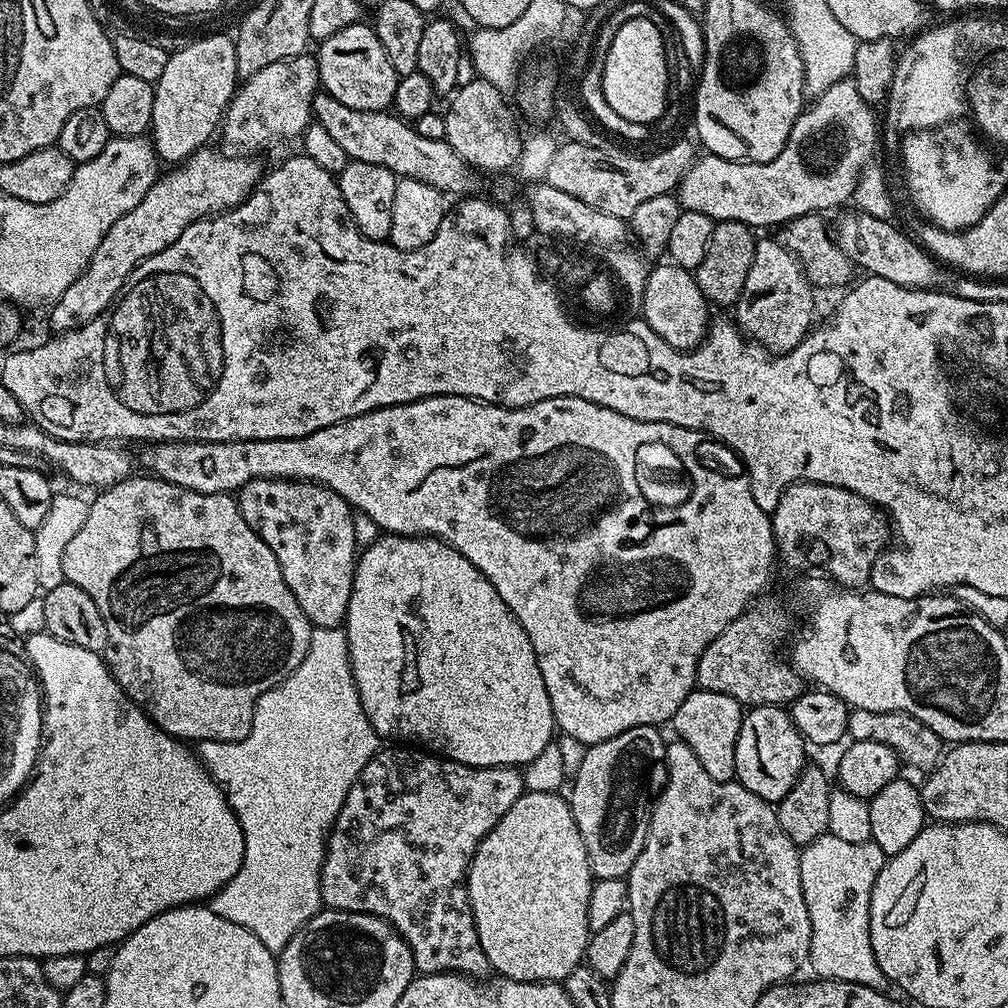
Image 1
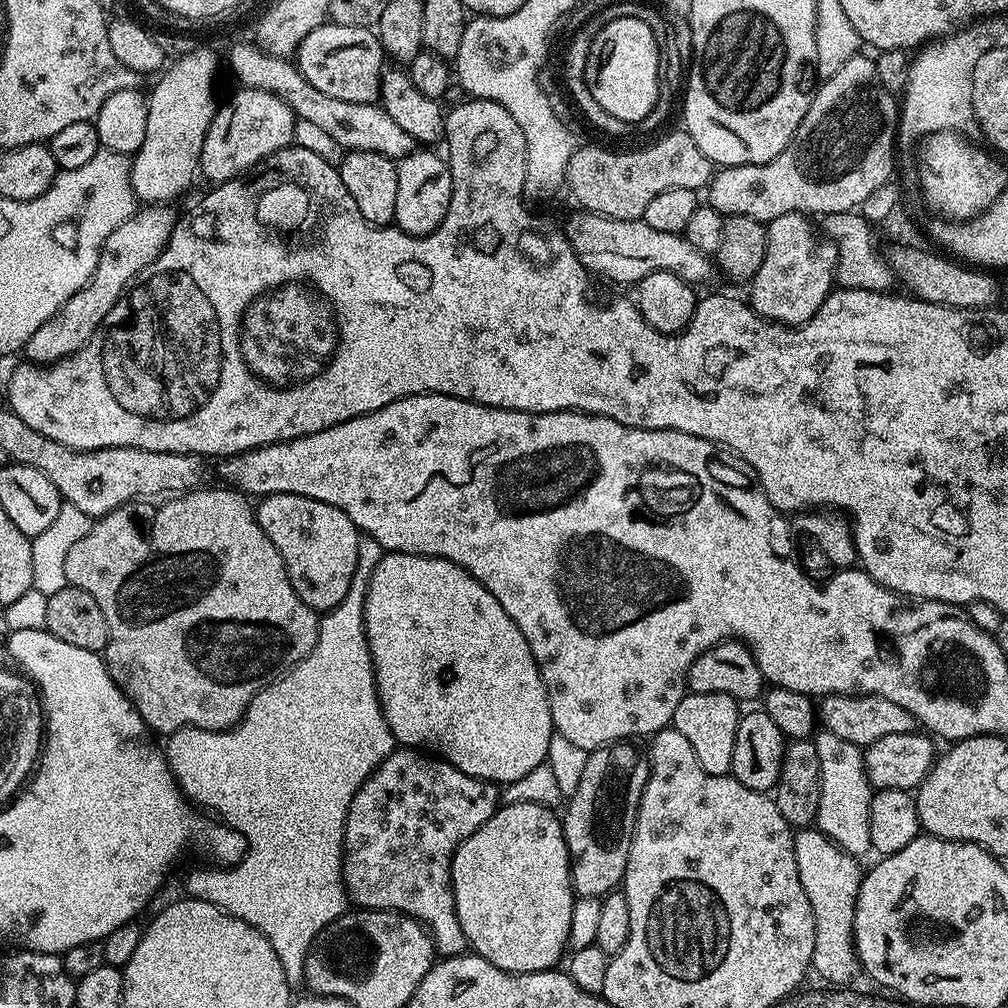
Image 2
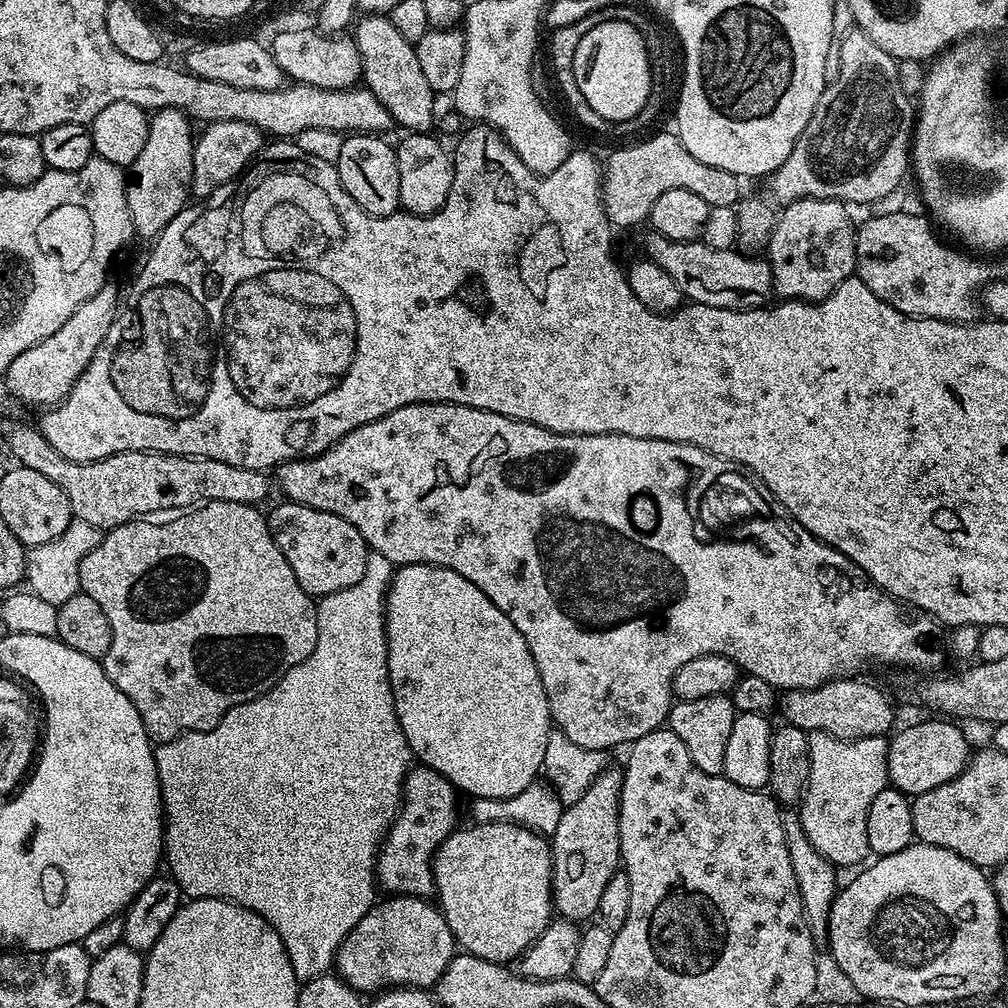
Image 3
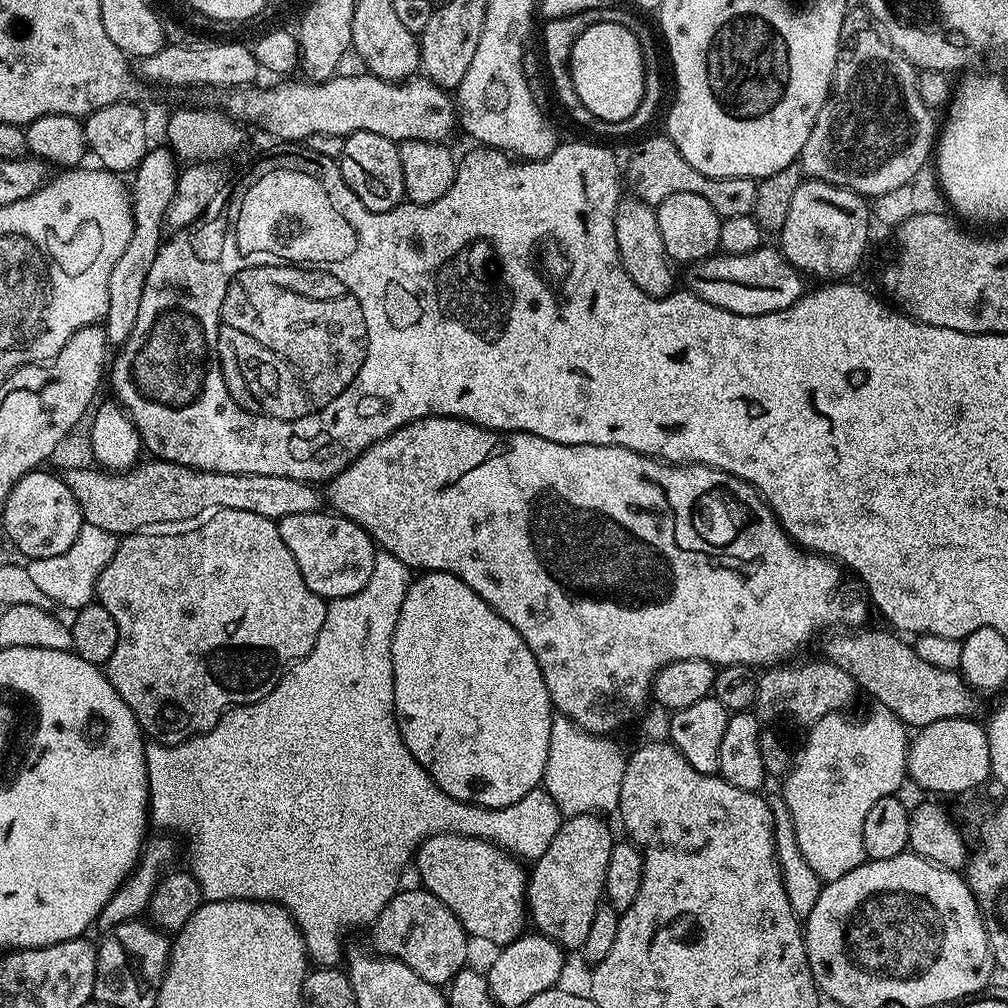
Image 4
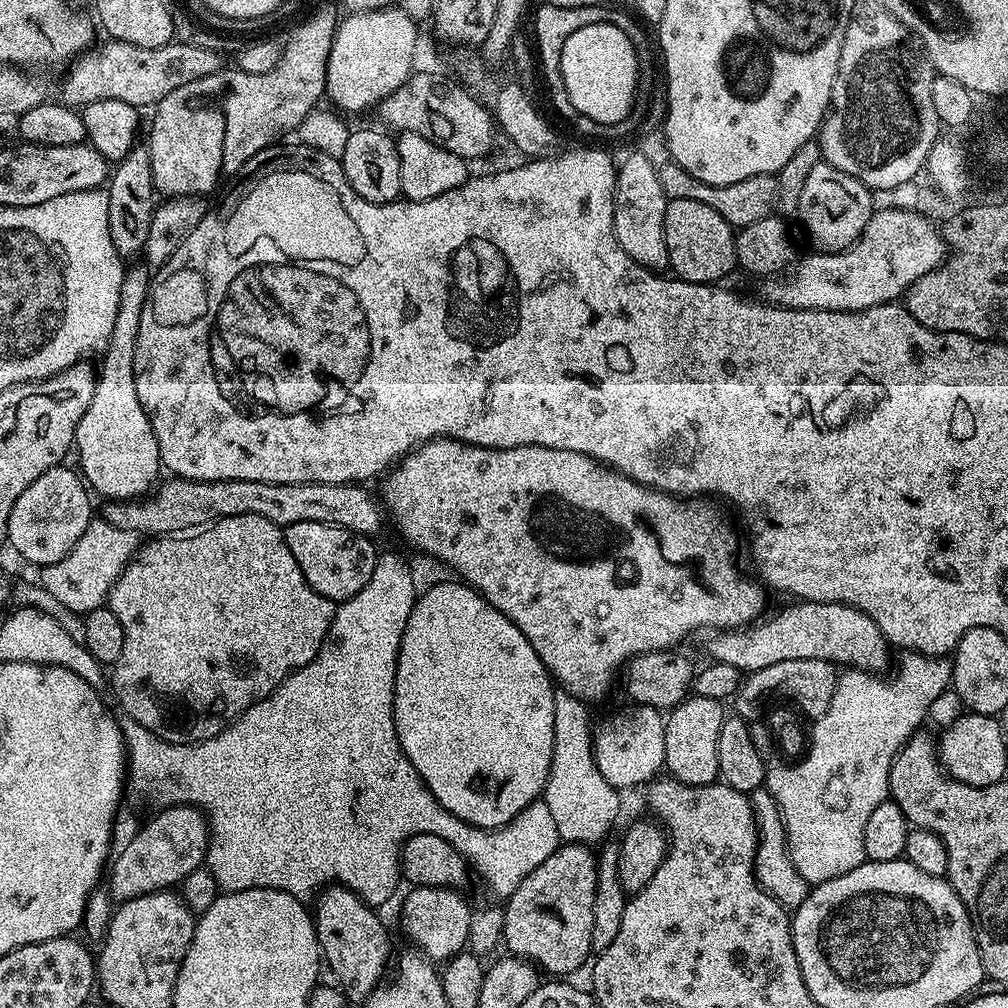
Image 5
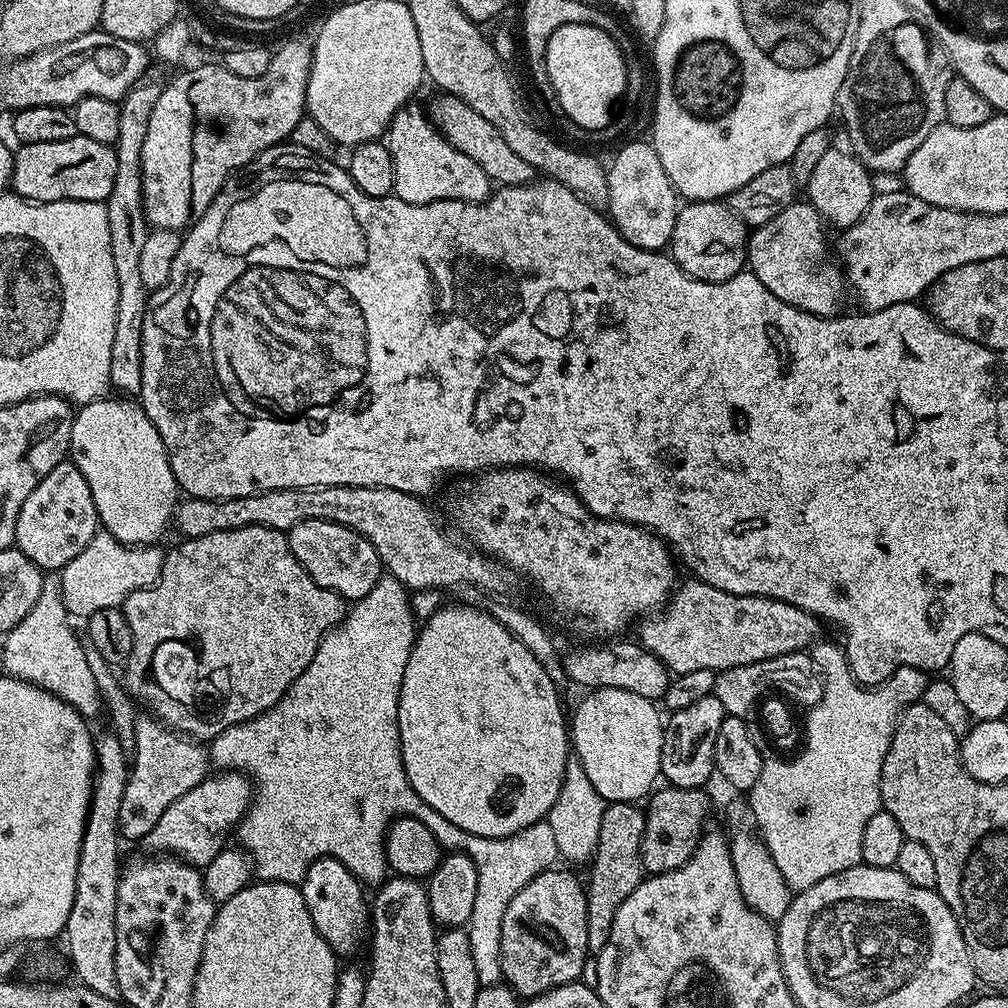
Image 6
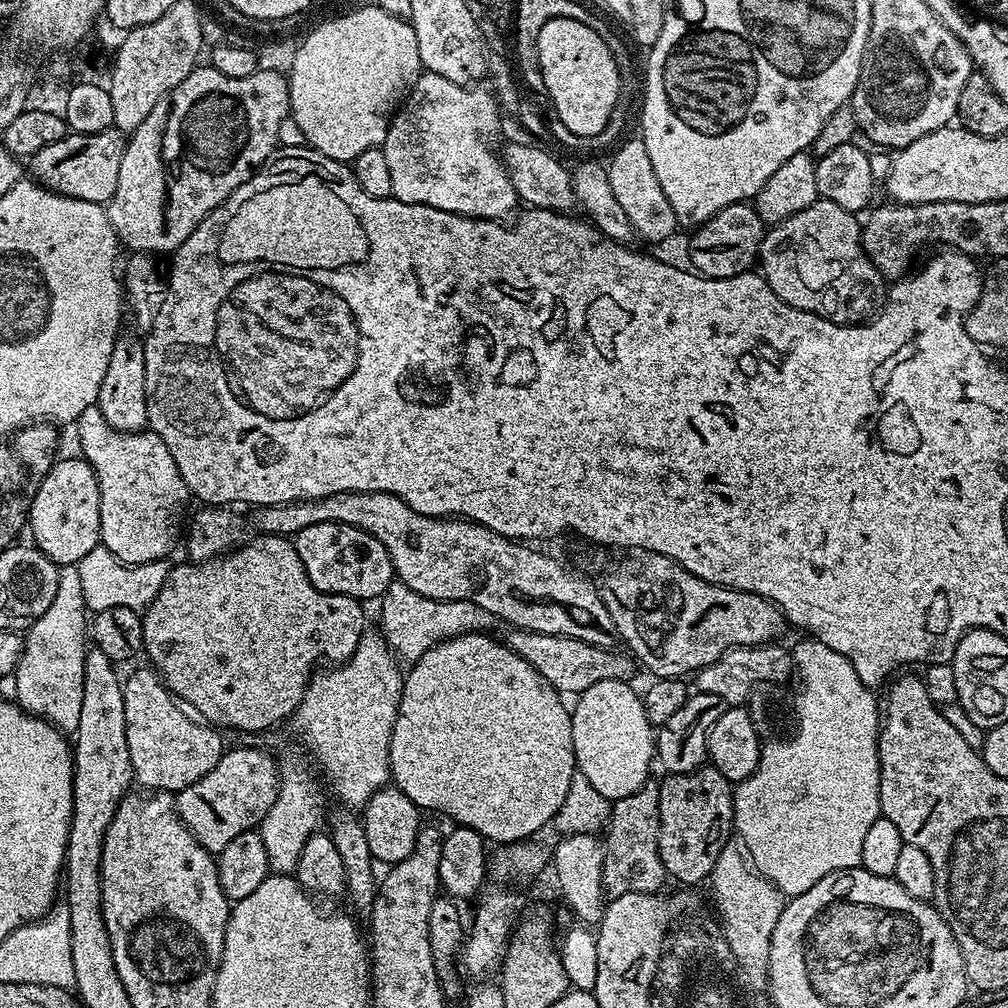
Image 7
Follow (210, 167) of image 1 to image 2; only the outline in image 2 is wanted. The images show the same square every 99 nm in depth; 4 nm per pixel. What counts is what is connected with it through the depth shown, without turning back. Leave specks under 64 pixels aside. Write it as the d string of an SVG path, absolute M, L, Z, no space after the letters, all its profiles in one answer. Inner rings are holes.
M168 206L141 207L130 218L126 218L126 222L122 222L122 226L118 226L118 230L110 234L110 238L106 238L90 282L82 290L78 290L74 298L67 300L50 319L42 322L42 326L38 326L34 334L30 334L30 342L26 342L22 349L25 361L43 366L65 360L96 333L107 321L104 319L115 310L120 295L123 292L125 295L126 289L135 281L138 273L146 270L146 266L150 266L150 262L154 262L167 246L174 223L174 215L172 216L170 209Z

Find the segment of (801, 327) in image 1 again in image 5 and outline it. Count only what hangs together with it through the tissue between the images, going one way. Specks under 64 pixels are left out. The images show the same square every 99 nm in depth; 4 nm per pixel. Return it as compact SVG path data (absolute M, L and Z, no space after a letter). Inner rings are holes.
M818 163L803 183L795 215L804 223L811 247L817 252L846 250L862 234L873 214L872 192L858 178L826 163Z

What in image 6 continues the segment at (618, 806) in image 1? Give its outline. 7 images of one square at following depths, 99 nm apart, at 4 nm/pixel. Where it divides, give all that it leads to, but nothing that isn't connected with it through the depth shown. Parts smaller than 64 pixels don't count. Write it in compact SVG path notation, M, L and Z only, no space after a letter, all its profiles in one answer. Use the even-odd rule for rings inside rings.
M553 866L547 872L538 874L506 906L506 918L502 918L502 977L513 992L521 998L541 996L551 988L563 984L577 983L583 977L584 966L589 959L586 942L586 902L588 893L585 885L572 872L563 872L560 866Z

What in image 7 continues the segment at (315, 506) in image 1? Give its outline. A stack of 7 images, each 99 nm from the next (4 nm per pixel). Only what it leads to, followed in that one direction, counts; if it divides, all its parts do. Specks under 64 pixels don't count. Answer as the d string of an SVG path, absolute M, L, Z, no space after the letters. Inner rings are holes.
M318 522L314 526L306 526L301 532L296 533L294 543L298 550L298 558L302 558L302 566L306 566L306 574L310 582L323 592L335 596L349 596L361 602L375 601L384 595L396 575L390 554L378 538L366 534L366 530L355 528L349 524L335 524L334 522Z

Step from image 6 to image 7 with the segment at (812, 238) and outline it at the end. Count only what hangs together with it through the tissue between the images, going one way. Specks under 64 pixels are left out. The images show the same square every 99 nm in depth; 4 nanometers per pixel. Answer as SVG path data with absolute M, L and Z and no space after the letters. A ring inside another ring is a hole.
M818 198L806 206L806 210L798 210L798 214L786 218L781 224L771 225L760 243L758 268L770 290L774 290L782 302L835 324L865 323L877 315L886 299L886 278L864 253L862 224L857 213L842 210L842 206L829 200Z

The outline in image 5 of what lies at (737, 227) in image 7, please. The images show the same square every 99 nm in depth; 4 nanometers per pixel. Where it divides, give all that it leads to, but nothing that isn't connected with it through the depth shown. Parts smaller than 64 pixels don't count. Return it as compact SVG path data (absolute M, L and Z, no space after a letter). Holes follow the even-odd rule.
M690 198L669 200L664 219L664 237L668 251L668 268L679 279L691 284L715 285L723 276L737 271L736 232L731 224L718 214L718 210L710 210L706 202L694 202Z

